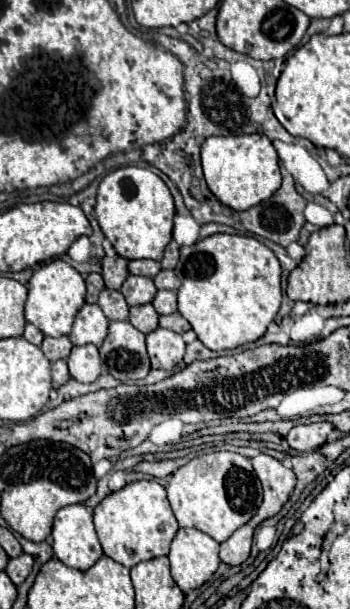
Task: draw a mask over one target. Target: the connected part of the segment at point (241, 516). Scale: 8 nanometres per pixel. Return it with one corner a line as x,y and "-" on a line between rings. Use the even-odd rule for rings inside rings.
230,451
208,453
188,461
172,475
166,491
180,527
200,529
218,543
226,541
238,527
250,521
262,503
262,485
250,459

